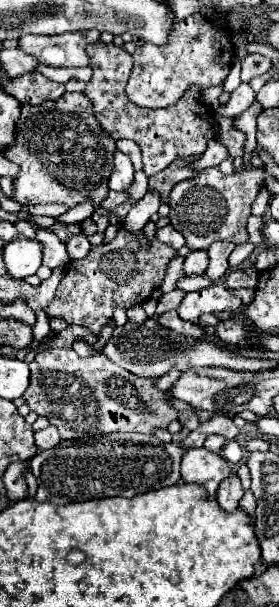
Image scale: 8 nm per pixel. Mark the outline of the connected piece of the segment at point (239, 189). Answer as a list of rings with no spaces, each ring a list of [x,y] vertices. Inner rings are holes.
[[[205,168],[195,178],[177,182],[173,186],[169,196],[169,220],[185,236],[187,246],[191,250],[207,250],[215,240],[229,240],[233,244],[247,242],[245,226],[247,218],[251,216],[251,204],[259,194],[263,178],[263,170],[259,168],[234,172],[231,176],[221,174],[219,168]]]

